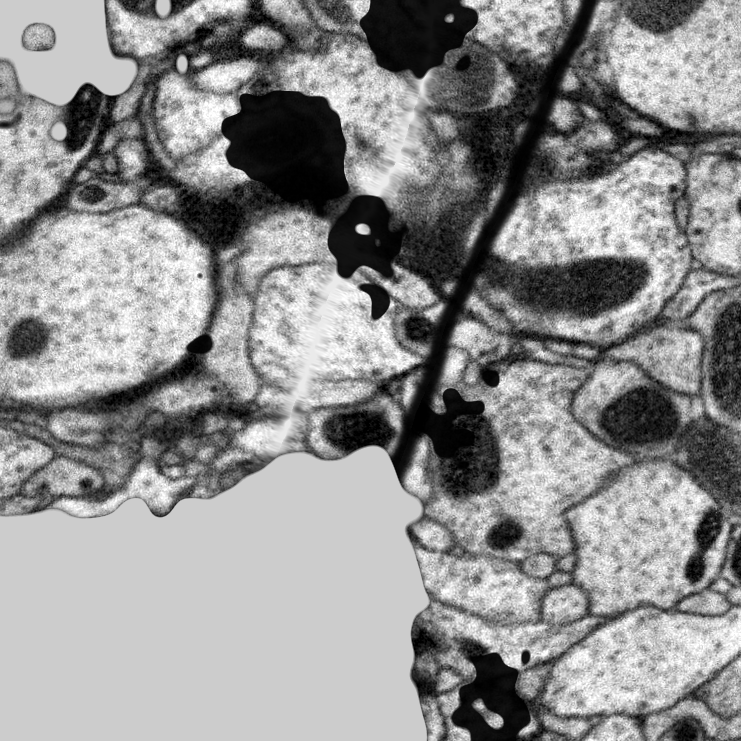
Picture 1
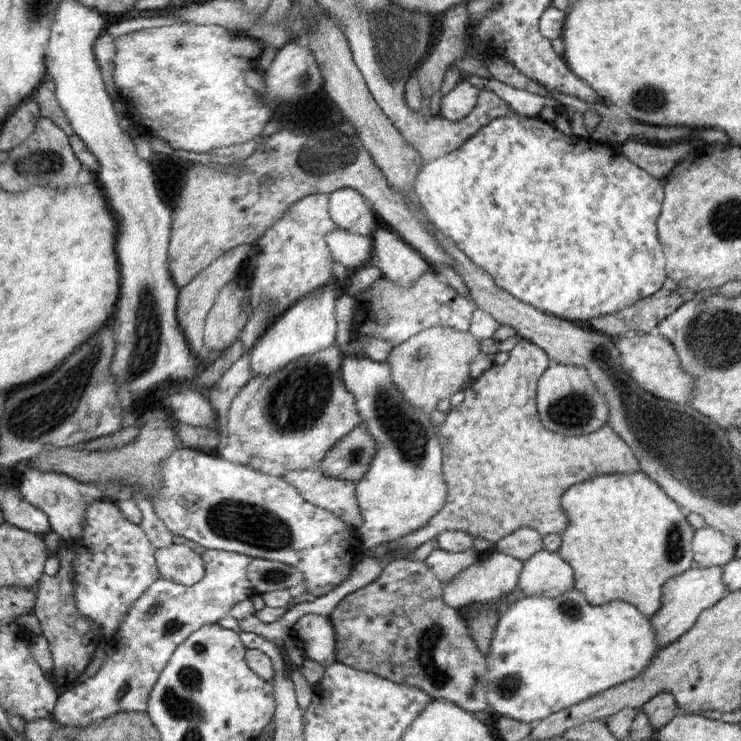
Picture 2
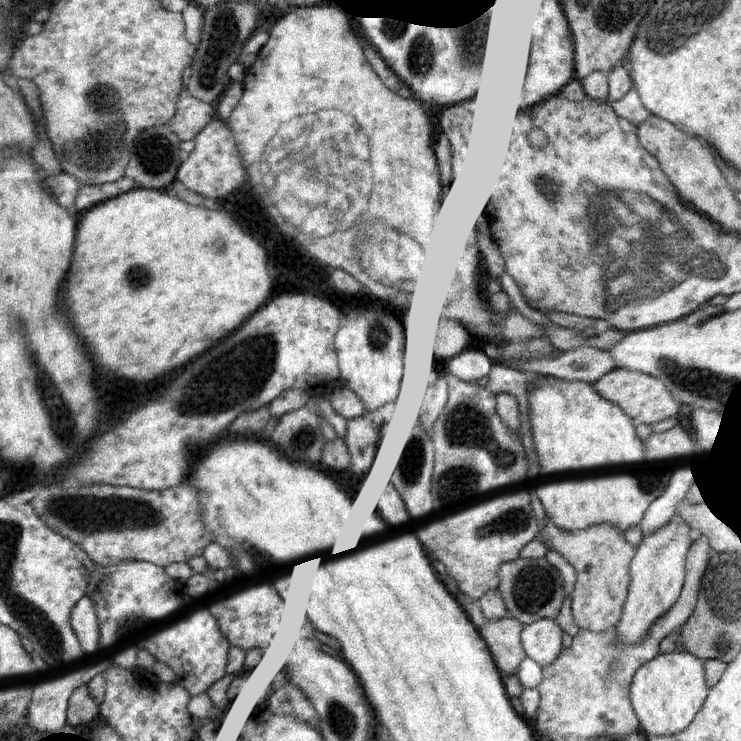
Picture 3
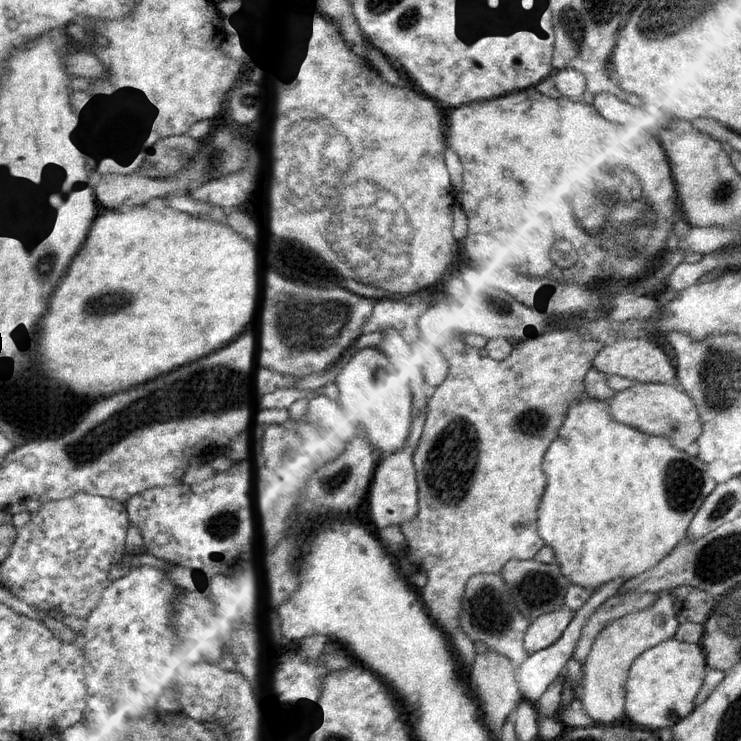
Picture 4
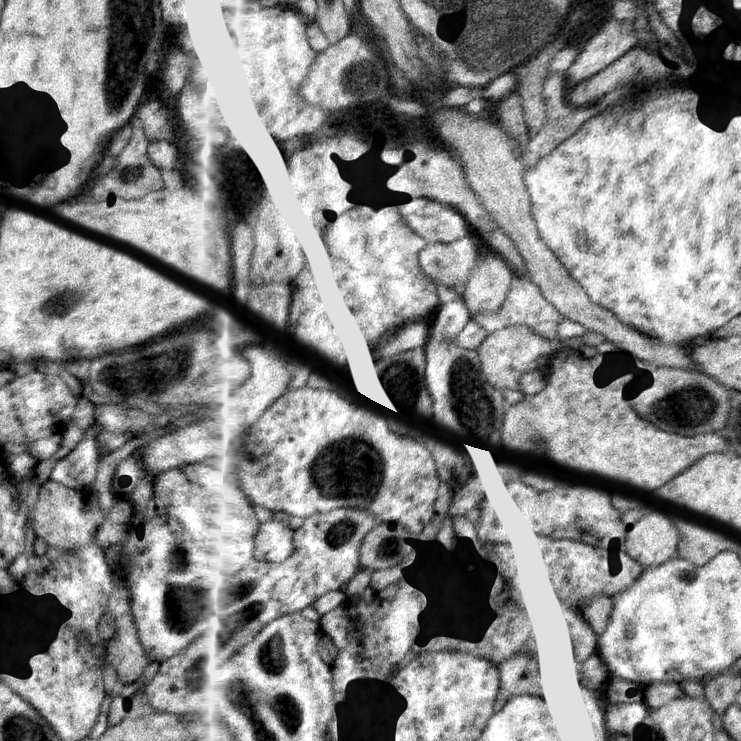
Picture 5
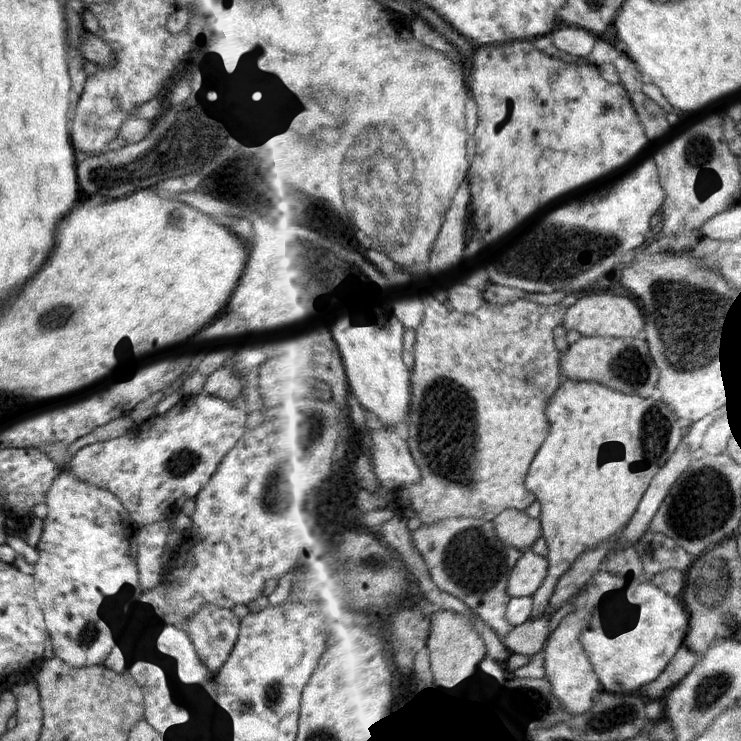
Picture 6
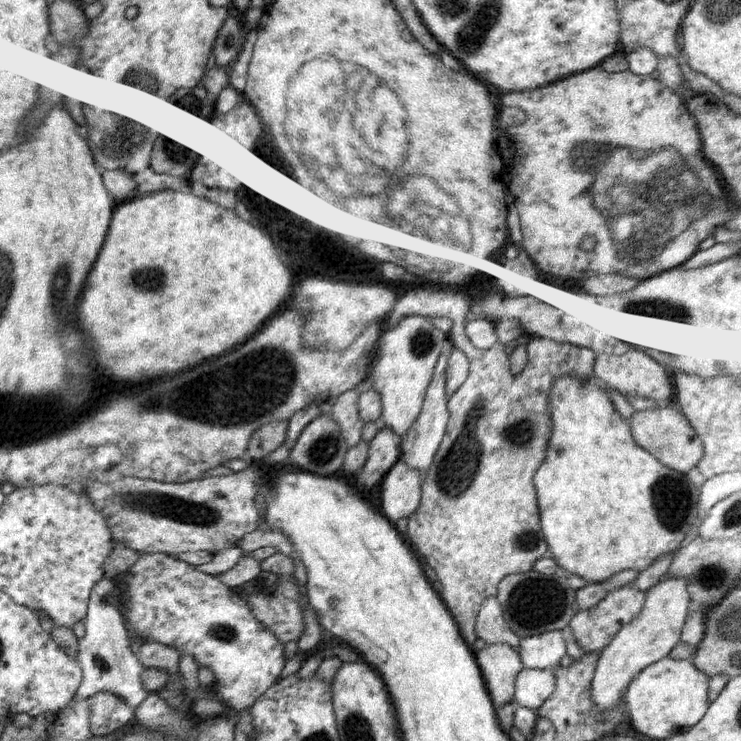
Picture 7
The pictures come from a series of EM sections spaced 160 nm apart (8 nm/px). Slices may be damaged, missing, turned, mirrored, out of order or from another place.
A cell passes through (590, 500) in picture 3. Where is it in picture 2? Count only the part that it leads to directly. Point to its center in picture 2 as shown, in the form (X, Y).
(627, 533)

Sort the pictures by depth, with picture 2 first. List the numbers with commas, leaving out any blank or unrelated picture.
2, 5, 1, 6, 4, 7, 3

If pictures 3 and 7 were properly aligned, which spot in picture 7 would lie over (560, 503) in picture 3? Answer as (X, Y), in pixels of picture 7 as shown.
(566, 528)

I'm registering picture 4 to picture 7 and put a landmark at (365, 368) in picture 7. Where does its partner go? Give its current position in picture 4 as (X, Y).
(325, 372)

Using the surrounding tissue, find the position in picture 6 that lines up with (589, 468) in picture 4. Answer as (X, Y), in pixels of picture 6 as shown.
(564, 423)

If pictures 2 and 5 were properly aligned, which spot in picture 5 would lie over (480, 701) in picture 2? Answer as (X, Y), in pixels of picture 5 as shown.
(582, 664)

